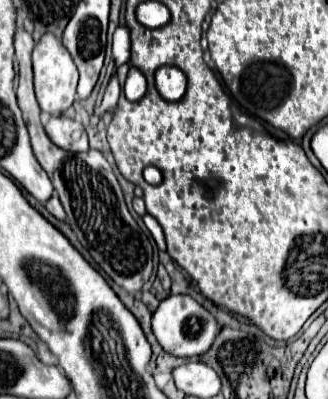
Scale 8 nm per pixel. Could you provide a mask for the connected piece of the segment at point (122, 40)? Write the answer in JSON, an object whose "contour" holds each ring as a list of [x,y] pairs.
{"contour":[[[117,26],[115,34],[113,34],[113,60],[115,60],[115,66],[127,64],[129,58],[131,58],[129,28],[127,26]]]}

